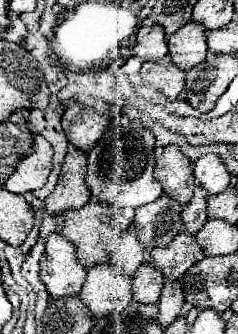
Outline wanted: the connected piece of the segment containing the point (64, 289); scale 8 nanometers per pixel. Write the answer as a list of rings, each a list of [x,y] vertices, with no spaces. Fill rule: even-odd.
[[[52,232],[46,240],[46,252],[40,260],[40,278],[52,298],[74,296],[82,290],[86,268],[78,260],[76,248],[70,240]]]

